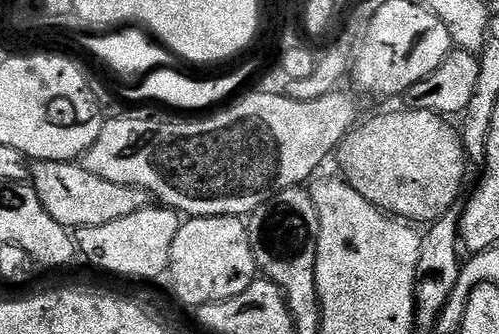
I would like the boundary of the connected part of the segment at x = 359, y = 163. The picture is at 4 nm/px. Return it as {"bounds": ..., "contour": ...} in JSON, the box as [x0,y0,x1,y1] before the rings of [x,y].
{"bounds":[337,109,469,223],"contour":[[[400,109],[400,113],[364,120],[343,138],[337,150],[340,174],[357,195],[369,199],[384,213],[408,223],[430,223],[456,208],[469,158],[463,150],[462,136],[446,116]]]}

